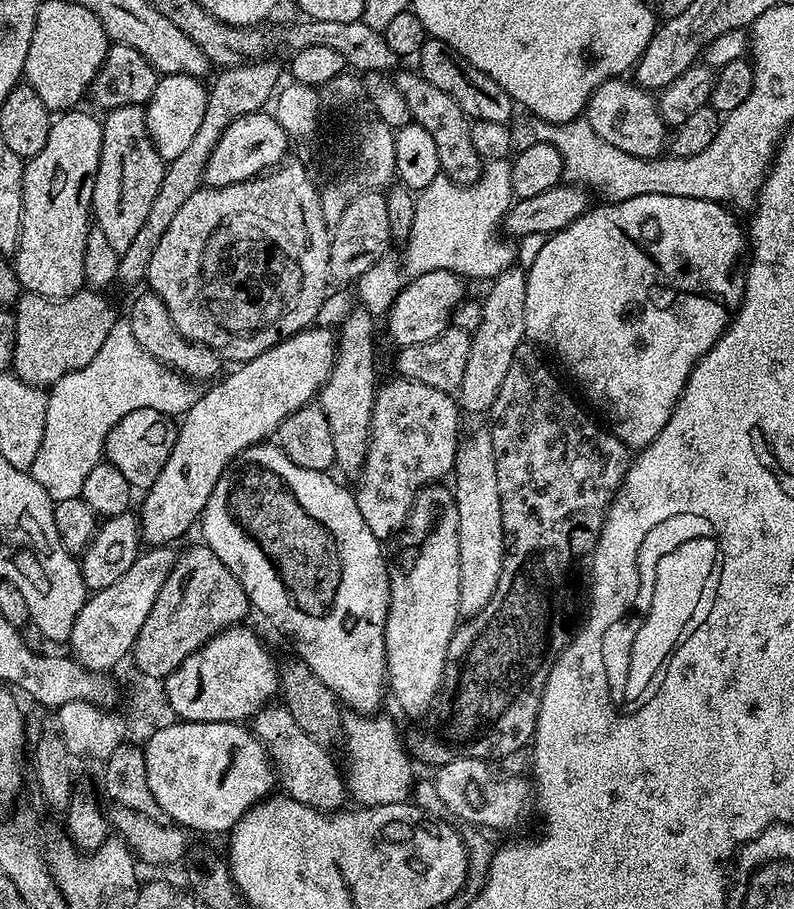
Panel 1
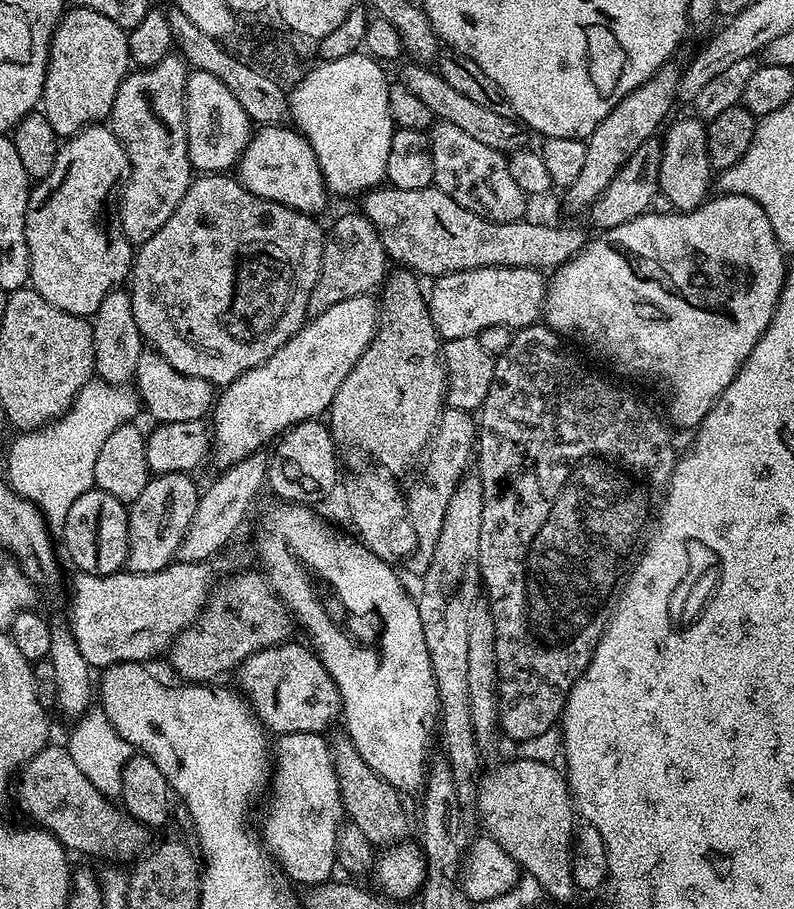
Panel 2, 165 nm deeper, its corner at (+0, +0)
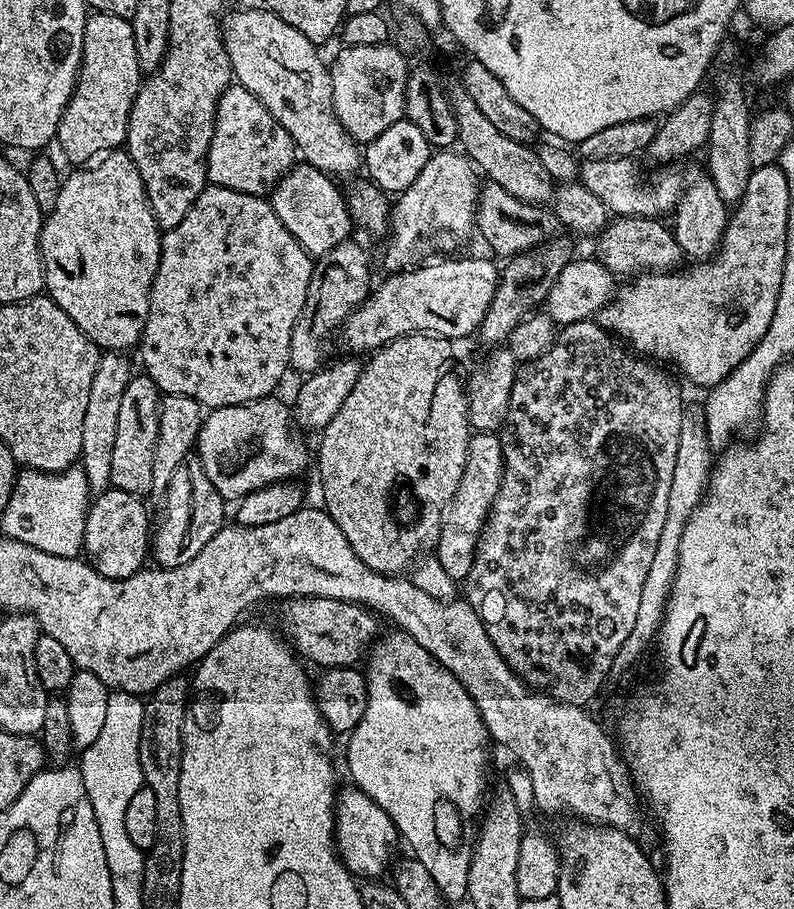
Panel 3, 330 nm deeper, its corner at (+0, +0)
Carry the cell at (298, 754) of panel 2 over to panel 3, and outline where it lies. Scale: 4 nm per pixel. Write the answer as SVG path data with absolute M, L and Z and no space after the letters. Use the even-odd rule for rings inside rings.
M355 786L341 787L336 798L336 853L348 871L357 878L380 878L393 863L392 851L398 845L398 833L394 822L374 802Z

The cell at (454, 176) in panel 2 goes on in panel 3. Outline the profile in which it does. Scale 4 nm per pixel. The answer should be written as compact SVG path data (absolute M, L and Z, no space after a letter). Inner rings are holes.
M491 182L481 187L476 201L475 231L503 258L517 256L520 252L528 252L539 244L552 239L558 232L558 221L555 211L544 206L527 204L504 190L502 186Z

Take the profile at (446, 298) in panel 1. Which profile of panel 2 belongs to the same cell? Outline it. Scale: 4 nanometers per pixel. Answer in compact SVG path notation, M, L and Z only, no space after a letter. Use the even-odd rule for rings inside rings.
M486 266L485 268L464 269L461 272L446 273L431 281L432 289L426 292L430 318L438 330L441 341L467 336L479 336L486 326L506 326L513 330L525 328L541 319L546 291L546 276L539 268L503 268Z

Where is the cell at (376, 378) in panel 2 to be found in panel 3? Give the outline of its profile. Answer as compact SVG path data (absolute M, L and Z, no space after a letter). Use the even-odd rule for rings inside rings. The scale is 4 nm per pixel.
M412 332L397 340L391 340L383 344L375 352L367 357L366 363L361 367L358 382L354 382L354 390L350 390L350 398L342 402L342 407L334 418L319 433L320 449L314 452L314 468L321 480L325 495L324 511L338 522L338 530L346 534L346 542L354 546L354 552L362 562L375 572L384 572L388 576L404 574L411 569L417 559L431 553L436 547L440 537L440 528L444 525L444 518L452 503L454 494L462 482L462 474L466 470L468 458L468 441L470 429L468 426L468 390L465 377L460 377L460 368L456 365L456 352L453 341L446 340L442 336L433 336L431 332Z

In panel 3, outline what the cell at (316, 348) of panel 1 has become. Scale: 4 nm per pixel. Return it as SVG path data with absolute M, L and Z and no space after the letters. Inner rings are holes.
M472 256L469 260L448 260L452 258L440 258L437 264L425 262L417 267L403 272L394 272L387 275L386 279L376 290L369 295L360 307L356 308L344 322L342 337L344 344L349 348L349 353L371 354L376 349L388 344L391 340L397 340L408 336L412 332L431 332L433 336L442 336L446 340L459 342L463 336L468 336L479 329L484 320L486 310L496 293L498 283L497 265L492 265L488 260L479 260Z

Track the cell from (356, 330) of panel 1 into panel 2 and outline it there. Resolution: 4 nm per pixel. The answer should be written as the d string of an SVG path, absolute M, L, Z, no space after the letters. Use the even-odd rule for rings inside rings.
M368 466L352 480L348 488L348 516L356 527L355 535L365 548L389 562L407 561L416 551L416 531L408 516L408 504L402 492L396 489L391 473L379 466Z

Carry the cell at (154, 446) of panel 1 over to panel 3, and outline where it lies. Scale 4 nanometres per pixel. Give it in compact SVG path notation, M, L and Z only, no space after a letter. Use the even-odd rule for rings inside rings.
M275 395L249 404L222 406L205 415L194 449L206 478L225 502L239 502L244 496L272 483L300 478L310 468L310 448L294 433L294 416Z

